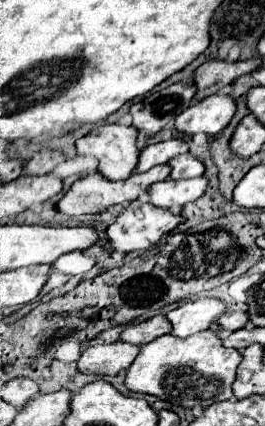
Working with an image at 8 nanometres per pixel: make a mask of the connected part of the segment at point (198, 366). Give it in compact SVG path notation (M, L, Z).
M201 331L189 339L163 335L139 349L135 361L127 369L125 387L133 393L153 395L179 407L209 407L233 397L231 385L237 363L241 363L241 353L221 347L221 339L213 331Z

